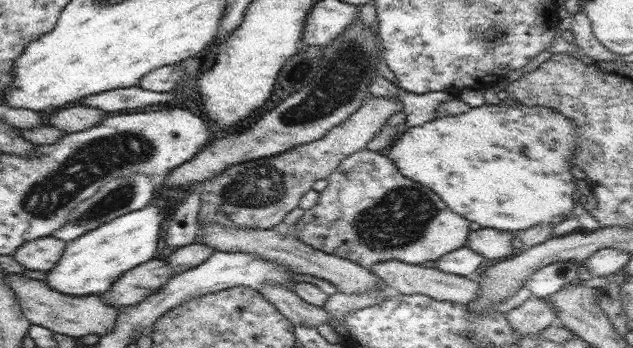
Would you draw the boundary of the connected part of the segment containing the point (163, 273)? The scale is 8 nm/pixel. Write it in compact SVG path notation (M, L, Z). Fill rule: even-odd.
M152 259L124 272L113 287L102 294L106 304L119 309L134 306L148 297L157 295L175 273L167 260Z

